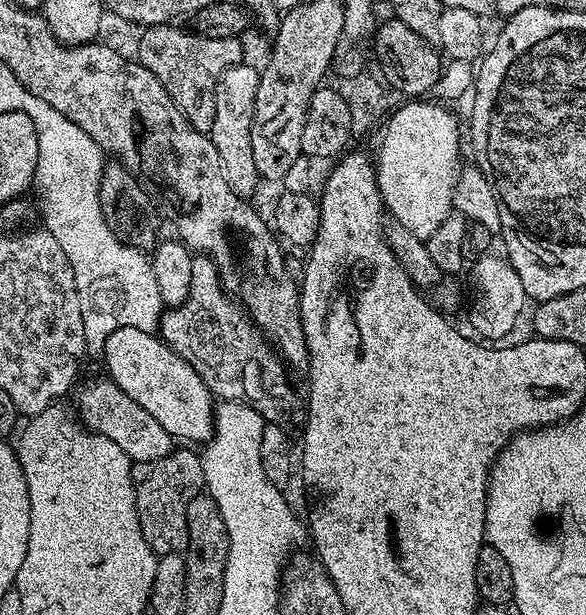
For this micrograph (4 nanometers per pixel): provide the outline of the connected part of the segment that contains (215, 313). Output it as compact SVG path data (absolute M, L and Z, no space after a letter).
M204 256L194 257L191 264L191 286L187 292L187 300L181 306L166 309L161 315L159 323L159 337L175 351L207 384L210 394L214 399L227 402L245 402L255 406L262 415L277 414L276 425L282 426L287 432L292 431L292 426L304 423L307 417L307 406L297 395L297 390L291 383L285 382L291 377L286 363L280 354L272 349L265 337L256 326L252 318L221 285L221 276L210 258Z

